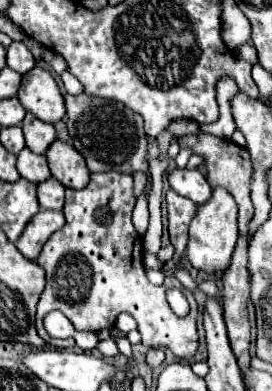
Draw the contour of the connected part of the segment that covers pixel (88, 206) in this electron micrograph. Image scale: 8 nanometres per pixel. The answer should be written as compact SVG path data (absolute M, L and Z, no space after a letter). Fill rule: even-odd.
M104 172L104 174L92 174L90 182L86 188L82 190L66 190L66 204L64 204L64 216L66 216L66 224L62 230L58 230L56 234L52 234L52 238L44 244L40 256L38 256L38 264L46 270L46 288L40 294L40 302L38 302L38 312L36 312L36 330L40 334L40 338L44 338L44 342L52 348L72 348L74 346L74 338L66 338L66 340L58 340L48 336L48 332L42 326L42 318L52 312L52 310L60 310L72 324L76 330L90 330L90 332L98 332L104 328L112 328L118 314L128 312L136 322L138 322L138 332L142 334L142 344L146 348L168 348L174 352L174 356L178 358L194 358L196 350L198 350L198 332L196 332L196 318L198 318L198 304L192 296L192 292L180 284L180 280L174 274L168 274L162 286L154 286L144 272L144 264L142 264L142 238L136 232L136 228L132 226L132 208L136 204L136 198L132 194L132 186L134 180L130 174L122 174L122 172ZM168 288L180 288L184 292L184 296L190 302L190 314L180 318L172 312L170 304L166 302L166 290Z

